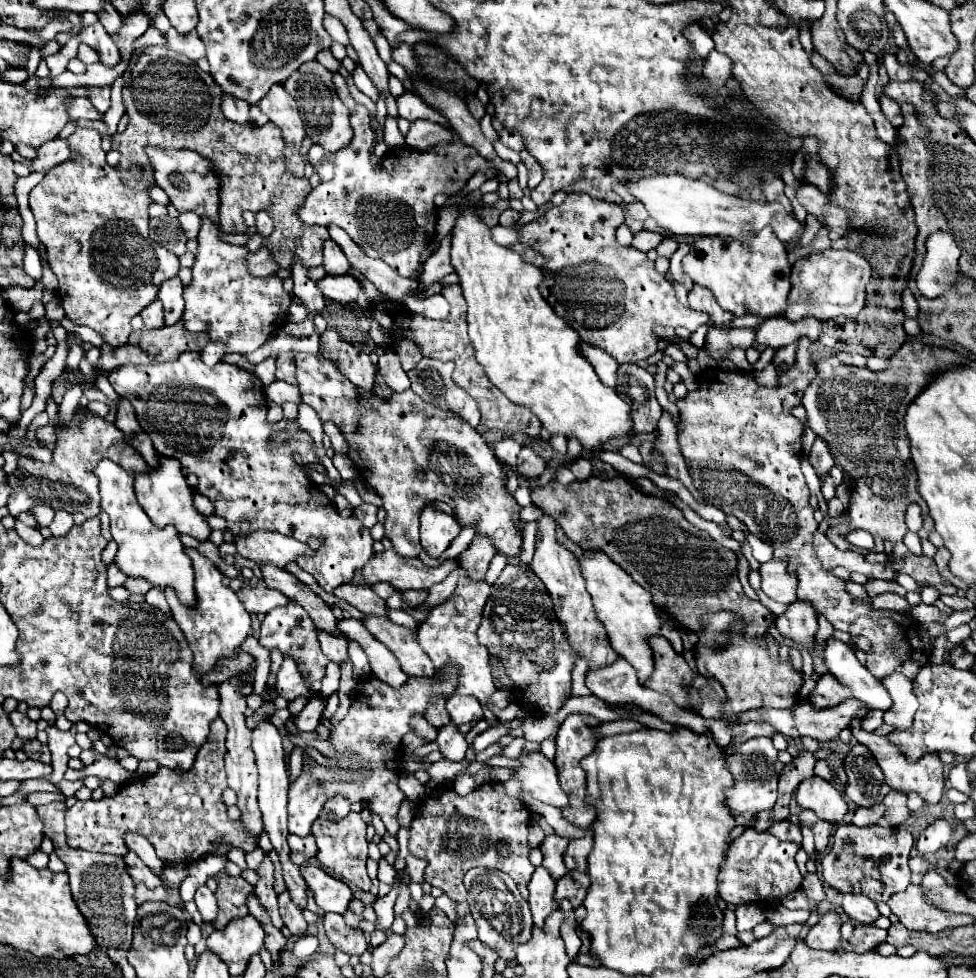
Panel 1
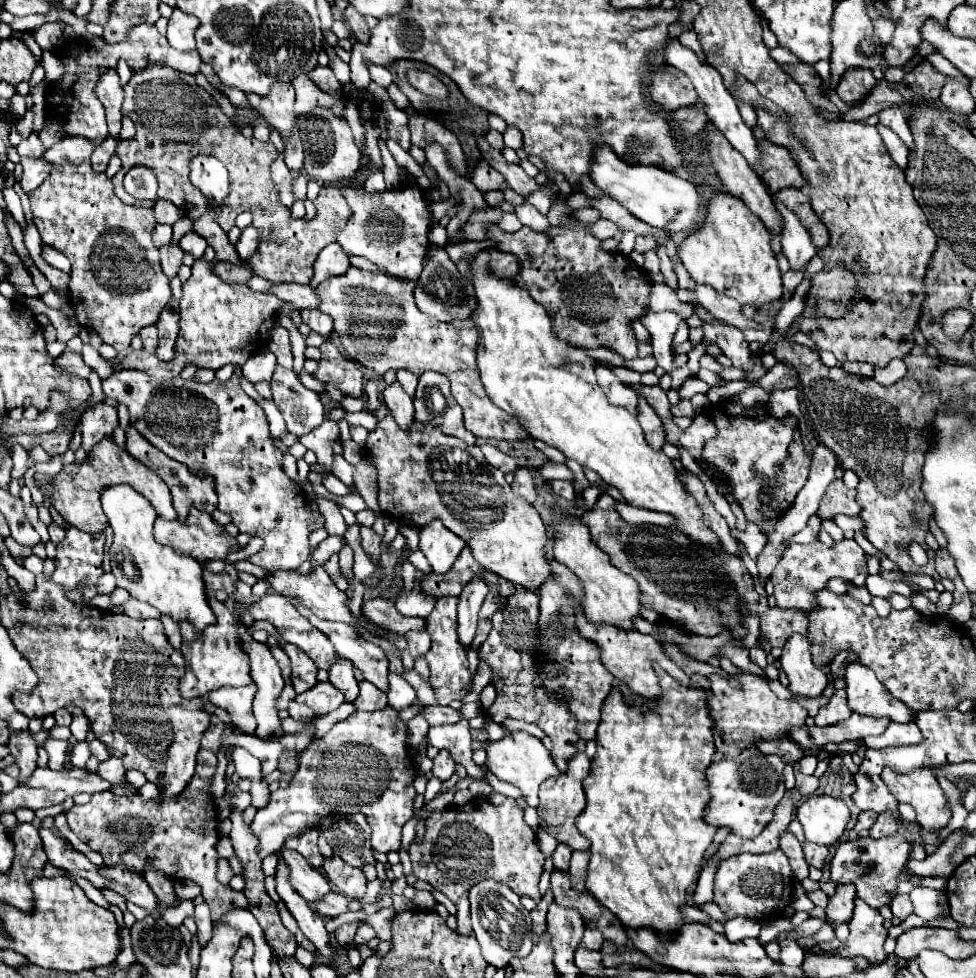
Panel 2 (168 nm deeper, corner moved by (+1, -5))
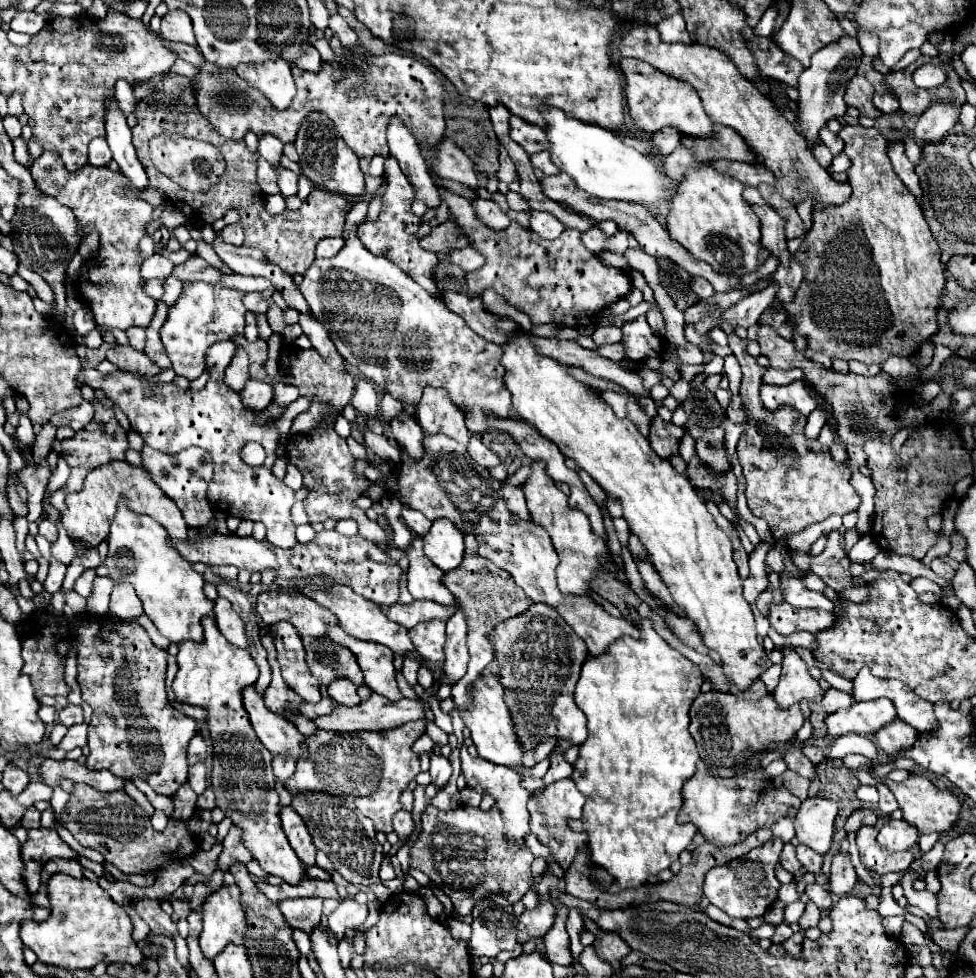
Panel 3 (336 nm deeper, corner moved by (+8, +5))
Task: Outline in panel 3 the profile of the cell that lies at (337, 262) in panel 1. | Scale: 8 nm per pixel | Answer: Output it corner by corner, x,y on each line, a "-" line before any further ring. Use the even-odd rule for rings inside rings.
333,237
333,239
321,239
317,243
317,257
333,257
341,247
343,247
343,239
341,237

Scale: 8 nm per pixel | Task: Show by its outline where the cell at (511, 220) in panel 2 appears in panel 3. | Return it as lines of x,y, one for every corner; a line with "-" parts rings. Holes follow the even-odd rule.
475,199
473,211
477,213
477,217
481,217
481,221
485,221
485,225
489,225
489,229
495,229
495,231
505,229
511,223
509,217
489,199

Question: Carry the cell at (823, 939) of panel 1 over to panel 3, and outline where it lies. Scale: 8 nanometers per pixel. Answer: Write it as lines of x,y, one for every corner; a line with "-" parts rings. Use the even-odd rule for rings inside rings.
837,853
831,865
831,881
829,887
833,893
849,893
857,883
857,873
851,863
849,853

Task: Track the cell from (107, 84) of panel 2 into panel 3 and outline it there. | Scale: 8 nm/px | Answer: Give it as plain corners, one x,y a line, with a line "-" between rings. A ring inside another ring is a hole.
115,99
107,101
105,129
107,129
107,143
113,151
113,159
117,161
121,173
133,183
135,189
139,189
139,191
145,189
149,185
149,179
145,175
143,165
139,163
139,159
135,155
133,143
131,143
131,129

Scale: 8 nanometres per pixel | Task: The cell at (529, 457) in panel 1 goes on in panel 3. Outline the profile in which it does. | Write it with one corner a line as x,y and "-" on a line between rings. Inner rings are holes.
505,485
505,487
503,487
503,499
505,499
505,503
507,503
507,509
509,509
513,515
527,519
529,511
527,511
527,505
525,505
525,495
523,495
521,487

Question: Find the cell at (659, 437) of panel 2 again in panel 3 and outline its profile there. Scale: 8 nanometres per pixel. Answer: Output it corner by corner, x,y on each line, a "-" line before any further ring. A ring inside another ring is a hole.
655,417
651,423
651,433
649,433
649,443
653,451
659,457
671,459
673,455
679,453
679,443
685,435
685,429
675,425
675,423
665,423
661,417

